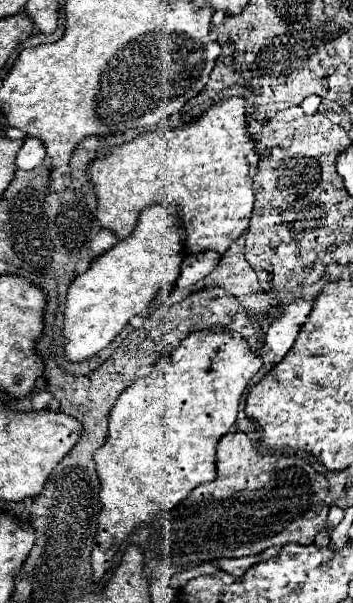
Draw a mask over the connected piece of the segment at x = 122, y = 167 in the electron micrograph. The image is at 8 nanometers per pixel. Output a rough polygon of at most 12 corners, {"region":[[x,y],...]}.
{"region":[[245,99],[143,133],[89,165],[125,239],[175,203],[187,251],[249,227],[259,155]]}

